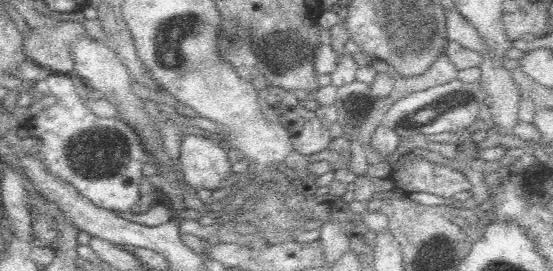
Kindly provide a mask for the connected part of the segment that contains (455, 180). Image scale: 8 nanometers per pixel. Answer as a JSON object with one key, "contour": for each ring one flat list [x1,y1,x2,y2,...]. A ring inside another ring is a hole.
{"contour":[[411,150,397,159,390,178,394,189,405,195,431,193,448,200,459,191,471,189,471,183,463,172,431,163,417,150]]}

